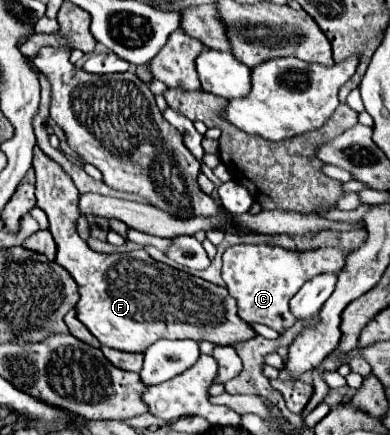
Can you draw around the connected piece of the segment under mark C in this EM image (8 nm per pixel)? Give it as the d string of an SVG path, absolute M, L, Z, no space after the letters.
M235 244L223 254L223 280L229 294L237 300L239 316L249 324L265 324L277 332L295 324L289 310L289 300L297 290L317 274L339 274L347 264L347 250L343 248L317 248L307 252L285 250L277 244Z

